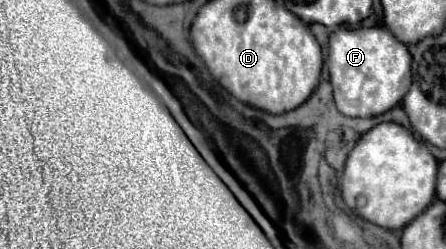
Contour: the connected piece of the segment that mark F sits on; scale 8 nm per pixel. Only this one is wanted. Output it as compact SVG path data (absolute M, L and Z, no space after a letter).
M385 26L333 31L327 69L337 109L347 117L383 115L401 103L411 85L411 53Z

